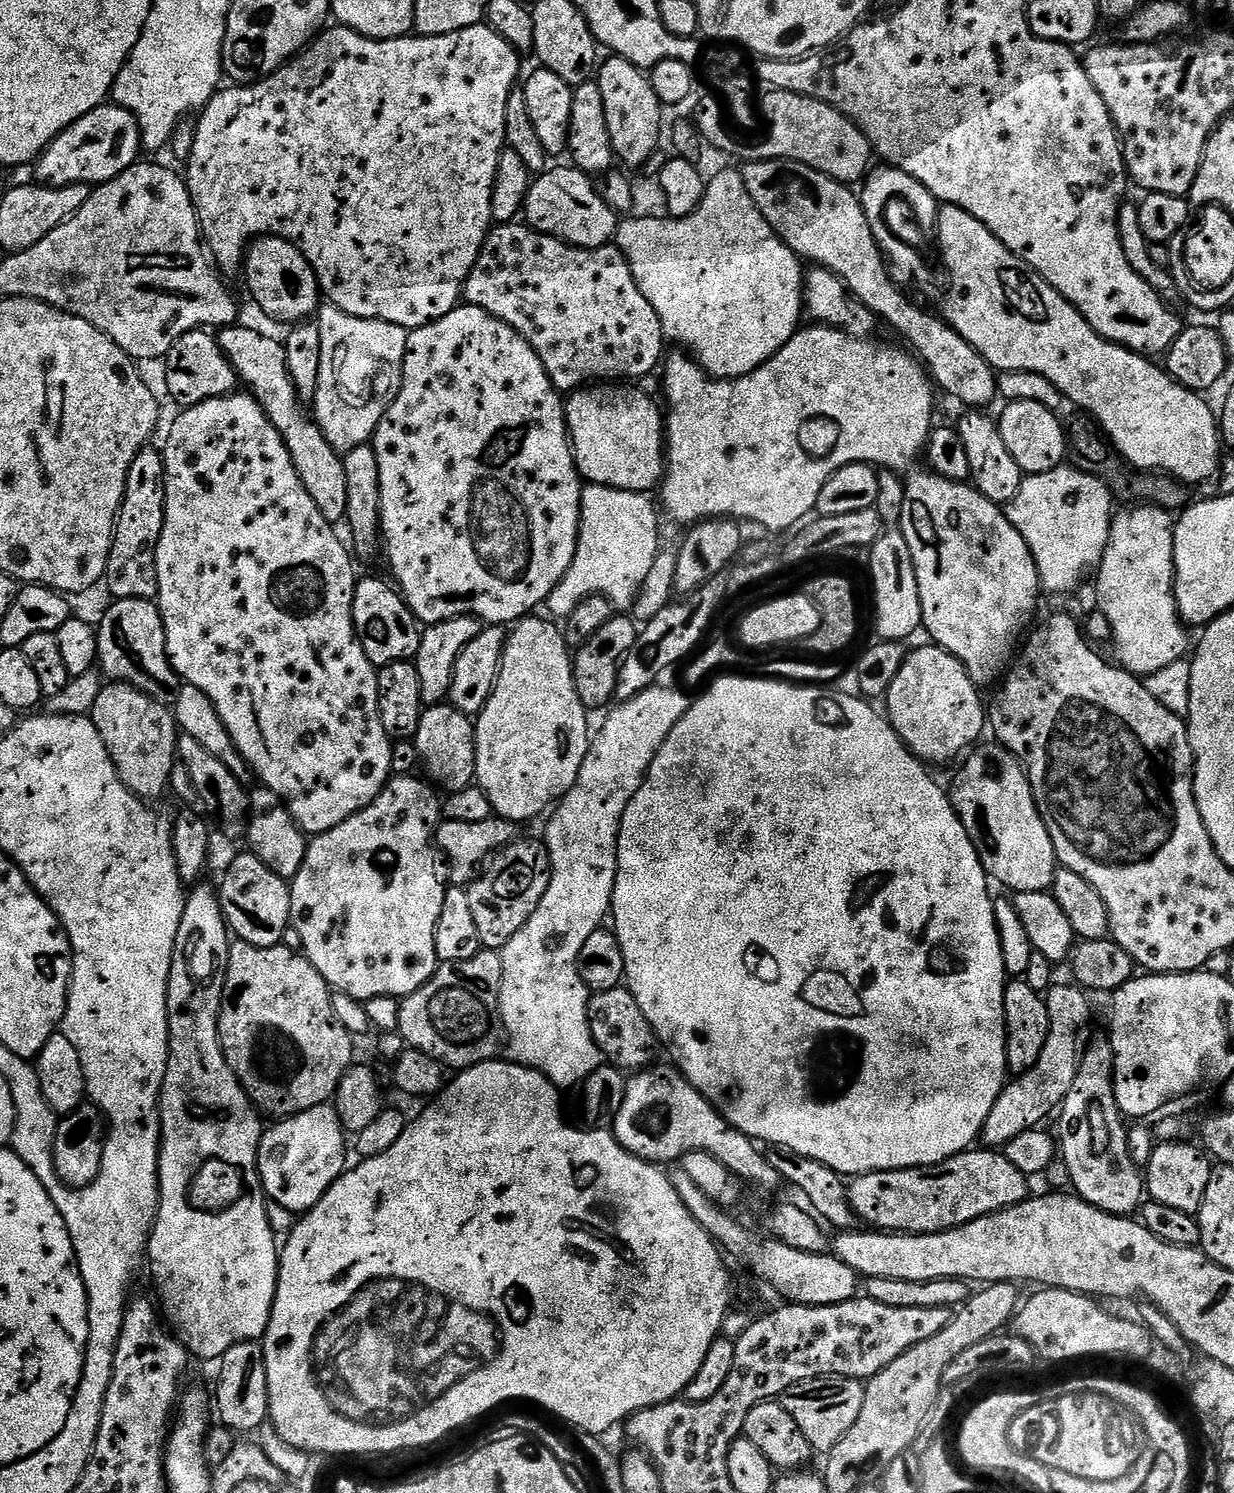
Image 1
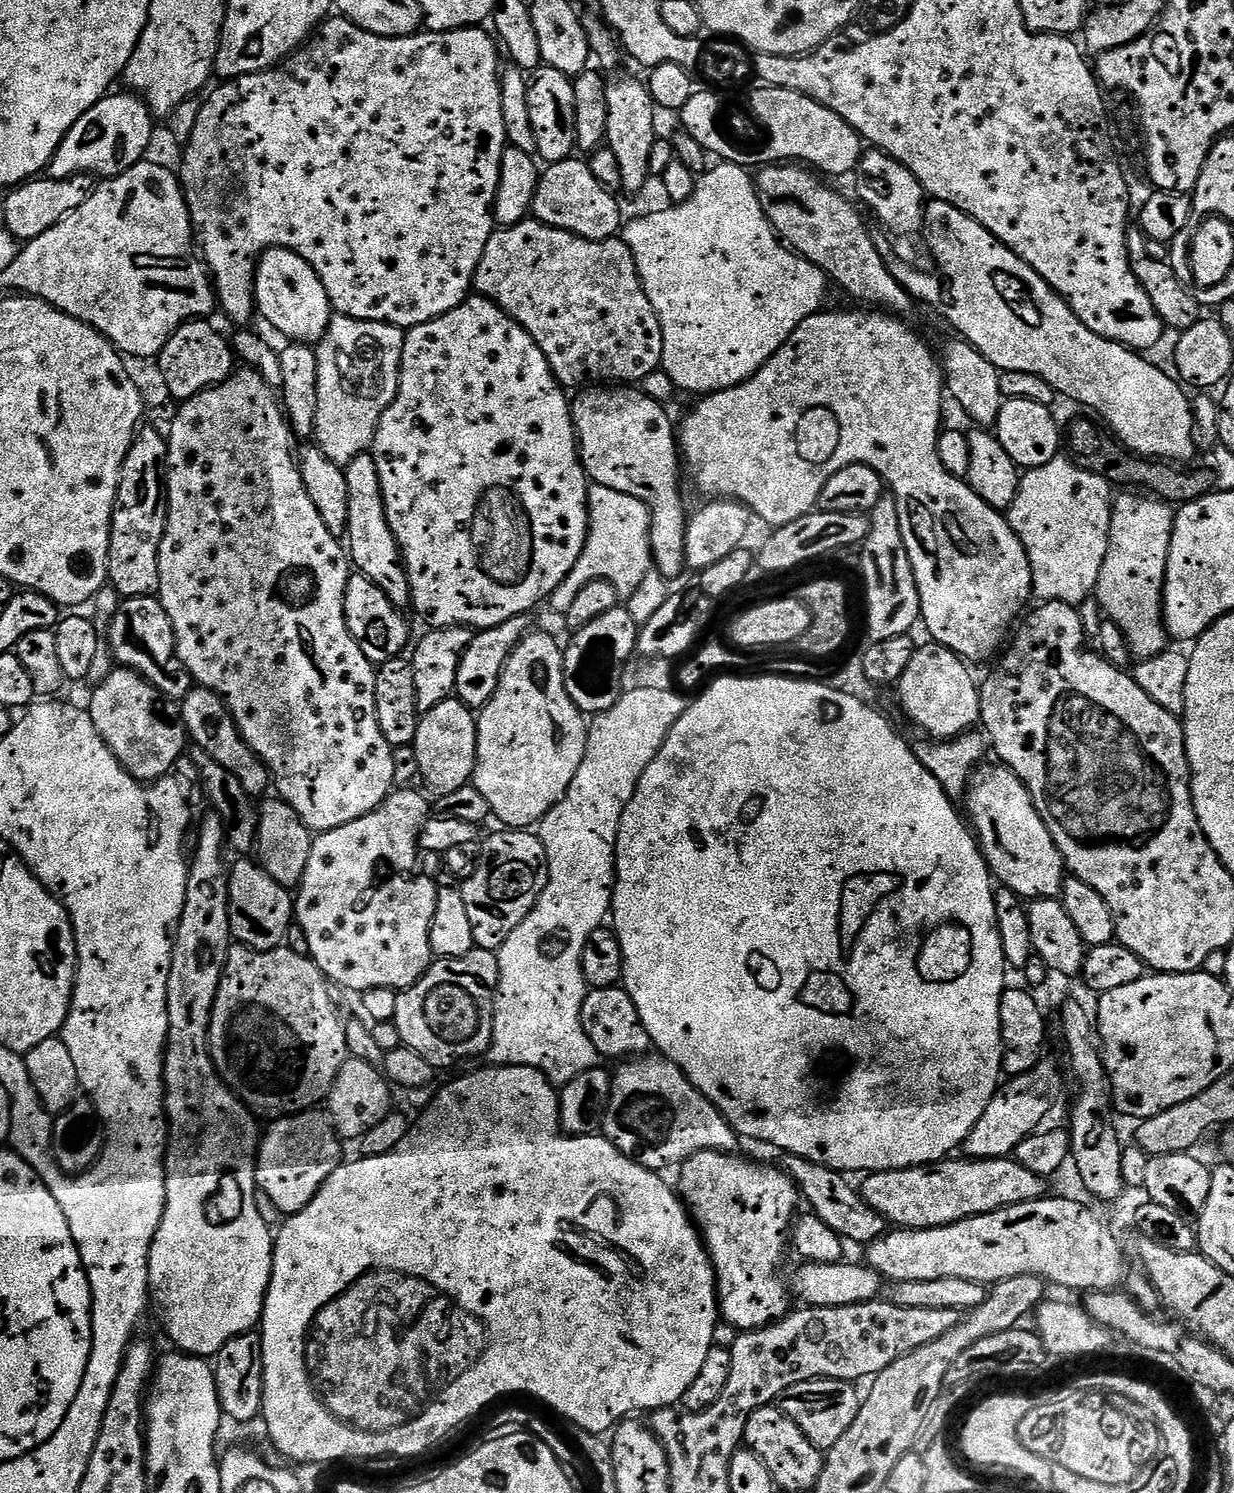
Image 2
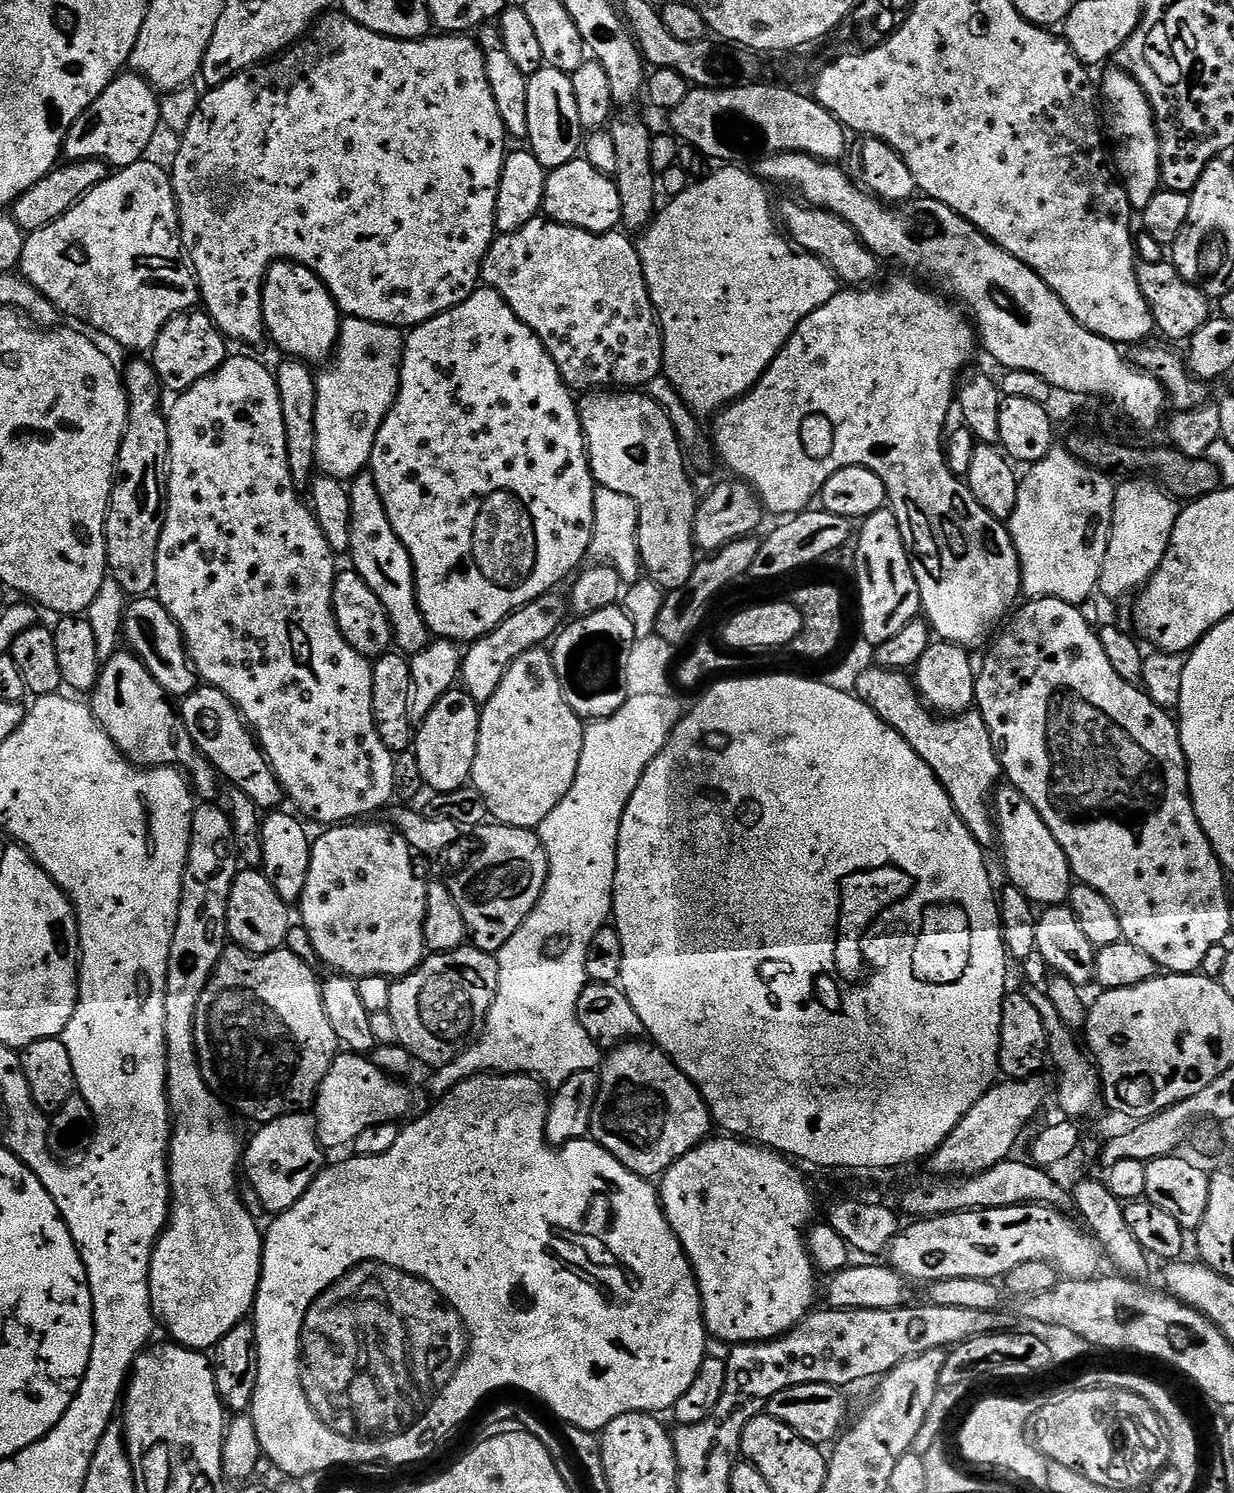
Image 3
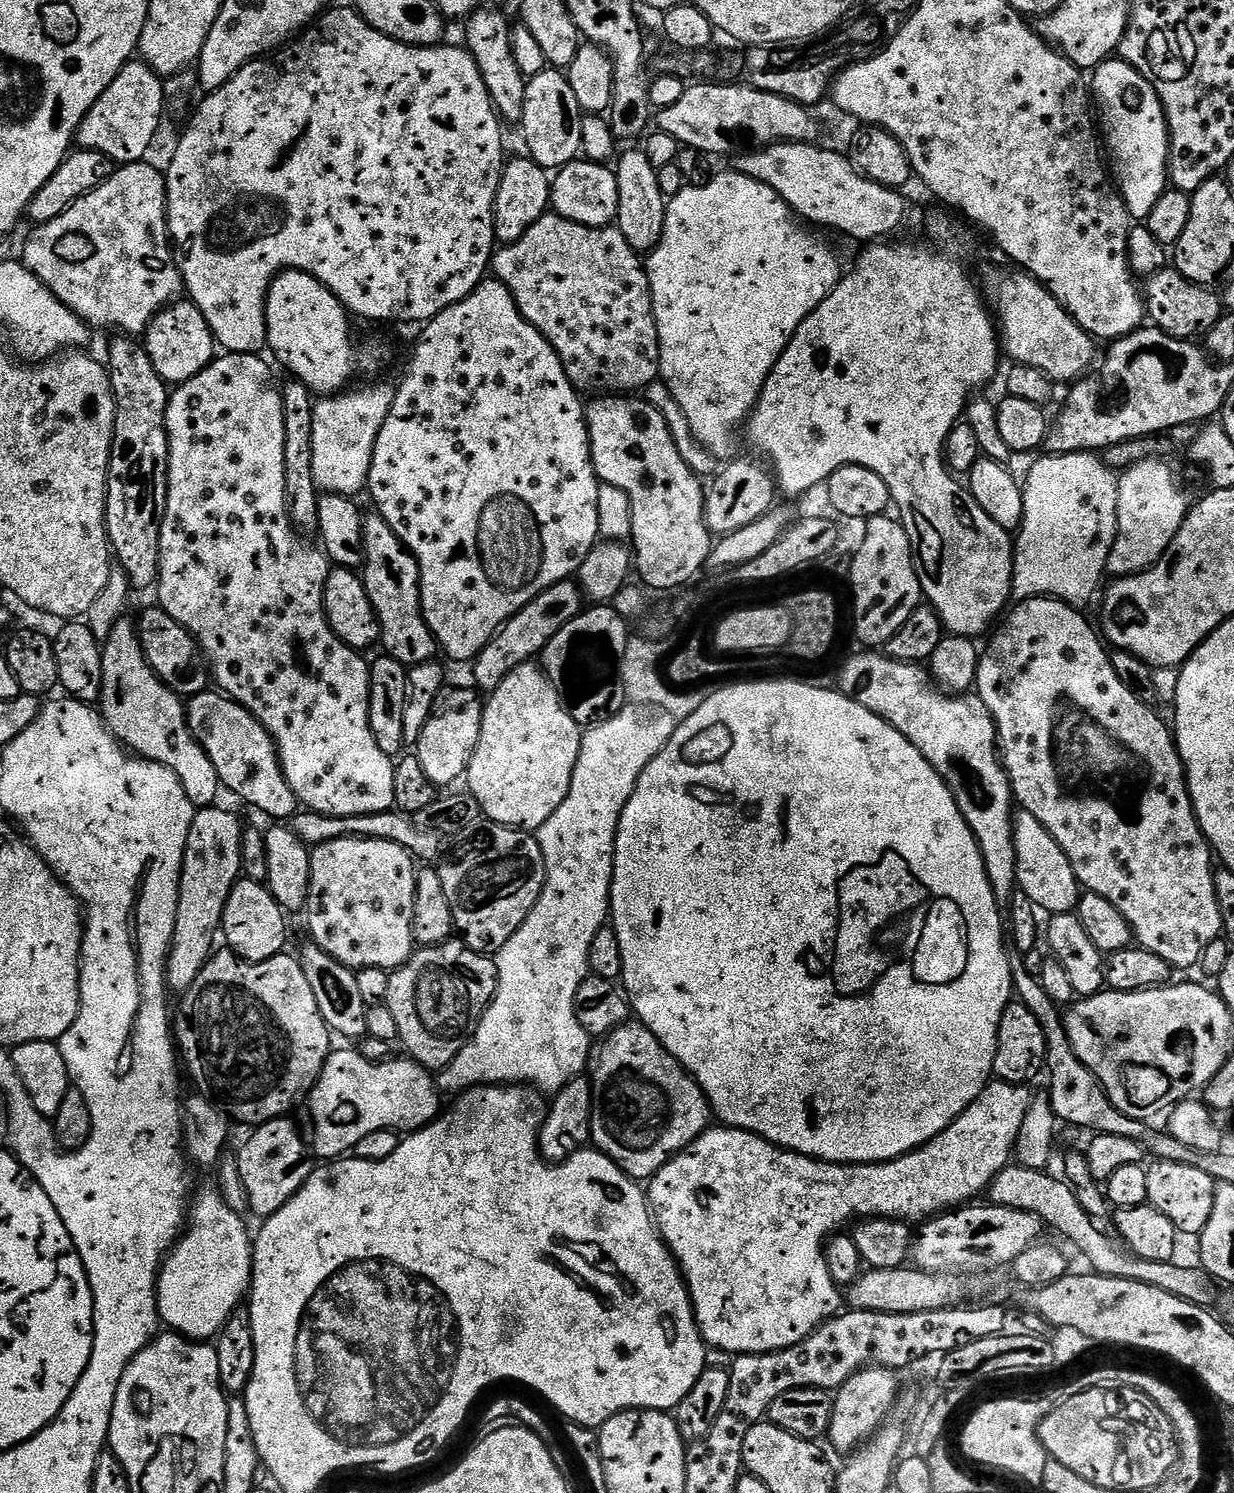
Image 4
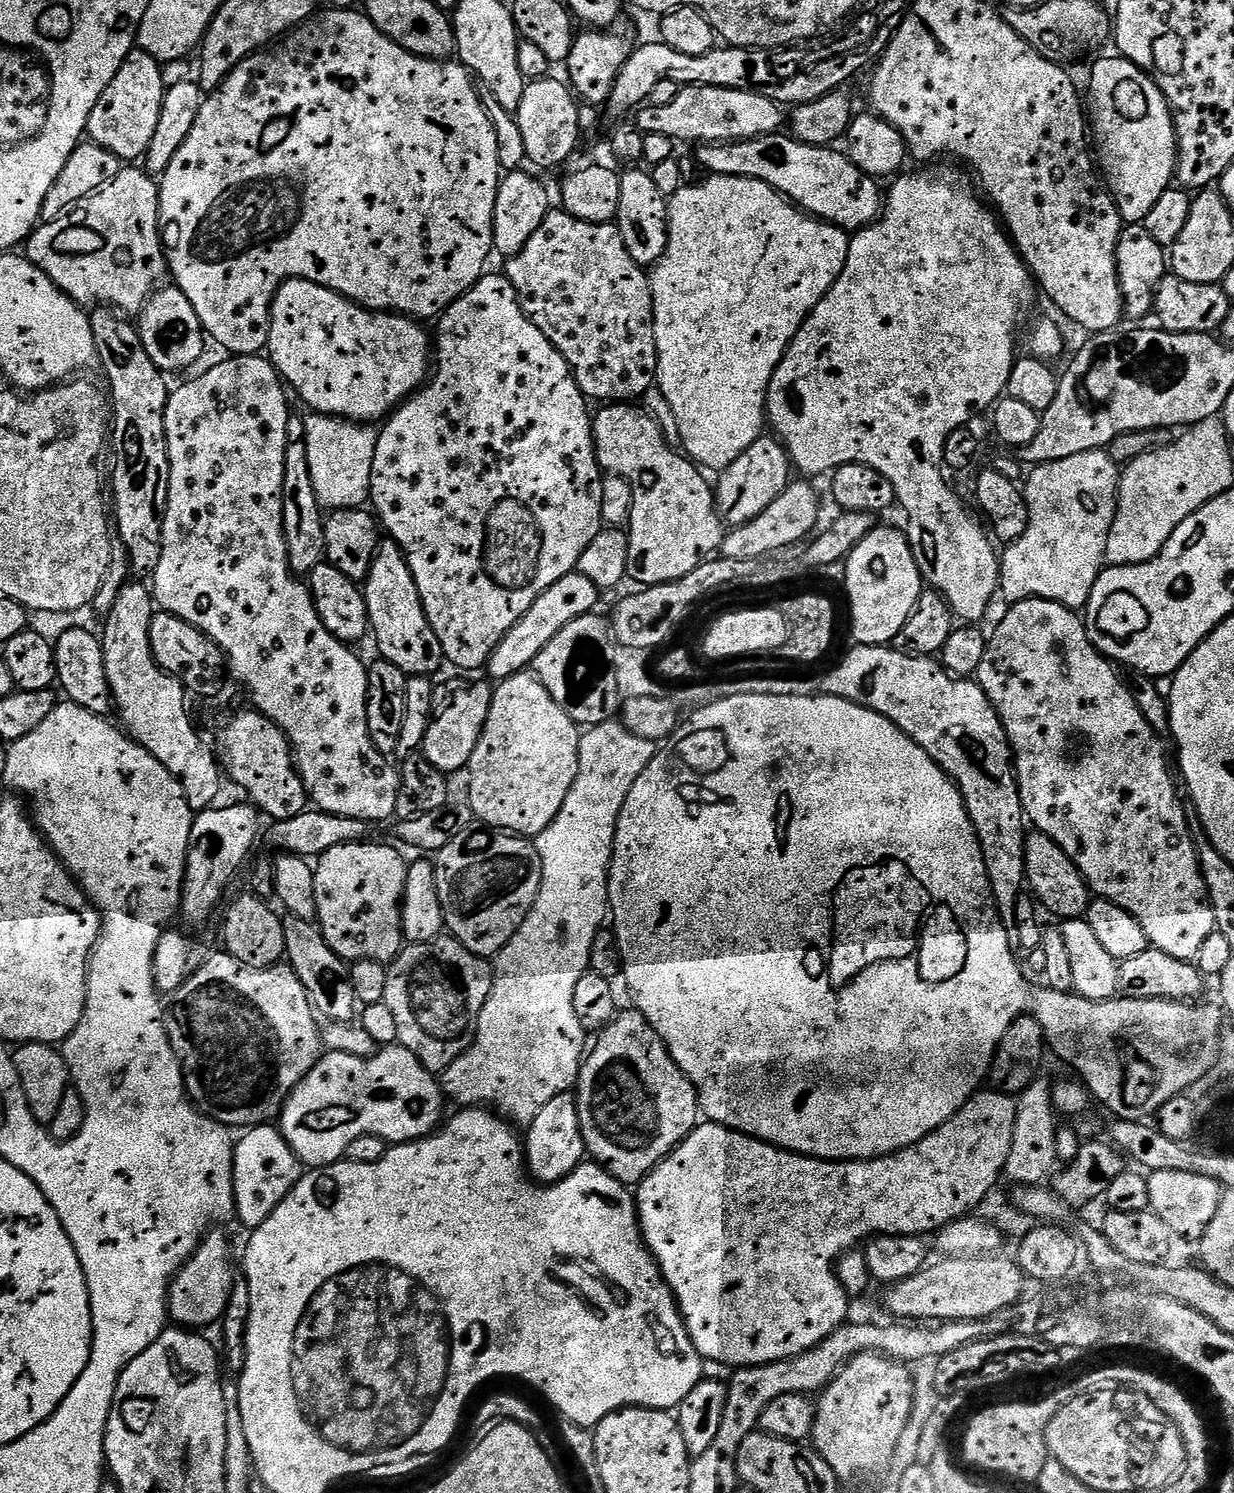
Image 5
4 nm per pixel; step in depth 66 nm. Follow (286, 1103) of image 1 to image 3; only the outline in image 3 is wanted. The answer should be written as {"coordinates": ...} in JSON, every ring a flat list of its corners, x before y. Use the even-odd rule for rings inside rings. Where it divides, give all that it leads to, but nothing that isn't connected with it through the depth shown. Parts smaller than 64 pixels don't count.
{"coordinates":[[235,946,225,947,224,953,220,956,212,977,208,979,206,990,202,990,202,998,198,1002,196,1011,196,1053,200,1059,200,1069,202,1076,206,1078,208,1088,211,1092,225,1094,231,1107,237,1113,241,1112,248,1120,257,1120,257,1125,269,1124,272,1120,277,1120,283,1116,303,1113,315,1105,316,1097,320,1090,320,1083,326,1078,326,1074,331,1070,333,1062,336,1060,342,1045,334,1034,334,1029,330,1026,327,1017,326,1006,323,1005,323,990,321,981,312,973,312,968,300,956,288,952,287,947,277,948,275,952,267,952,264,956,256,956,253,952,247,952,245,948]]}

